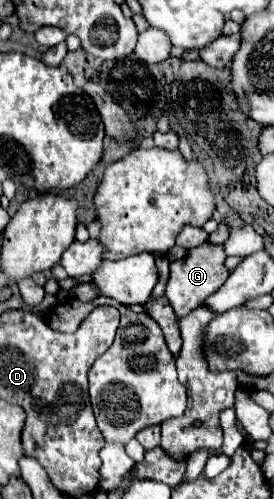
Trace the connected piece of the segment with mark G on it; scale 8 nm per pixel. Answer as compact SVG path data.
M204 242L192 248L184 260L174 260L170 264L170 280L166 284L166 298L178 316L190 314L194 308L202 306L210 294L214 294L230 276L230 270L224 266L226 252L222 244Z

